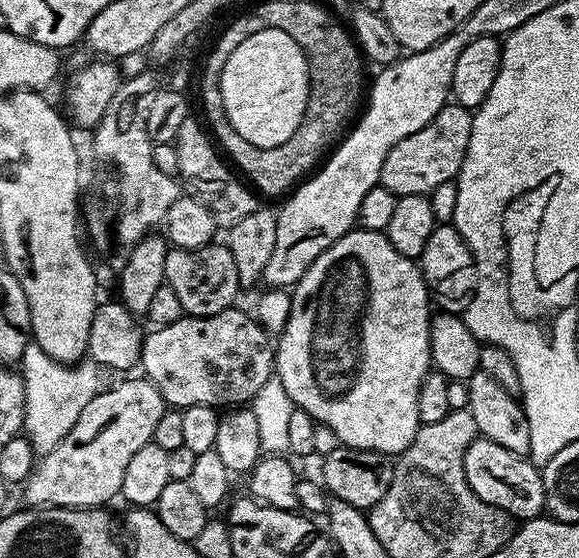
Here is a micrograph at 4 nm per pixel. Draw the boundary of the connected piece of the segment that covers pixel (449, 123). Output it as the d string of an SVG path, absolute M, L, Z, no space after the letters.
M446 102L423 130L415 130L415 134L407 134L403 142L391 146L387 158L383 158L380 187L391 190L396 197L428 196L442 182L456 180L471 142L472 125L473 112L470 109L456 102Z

